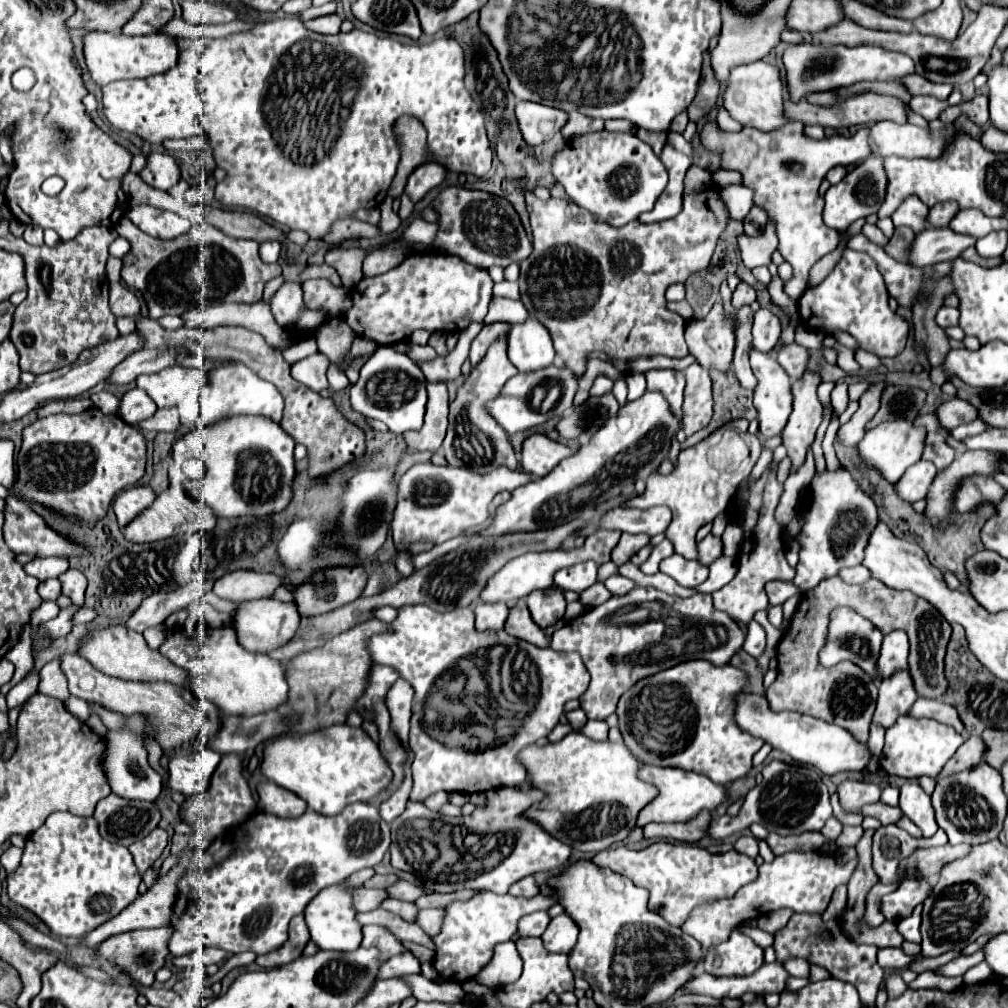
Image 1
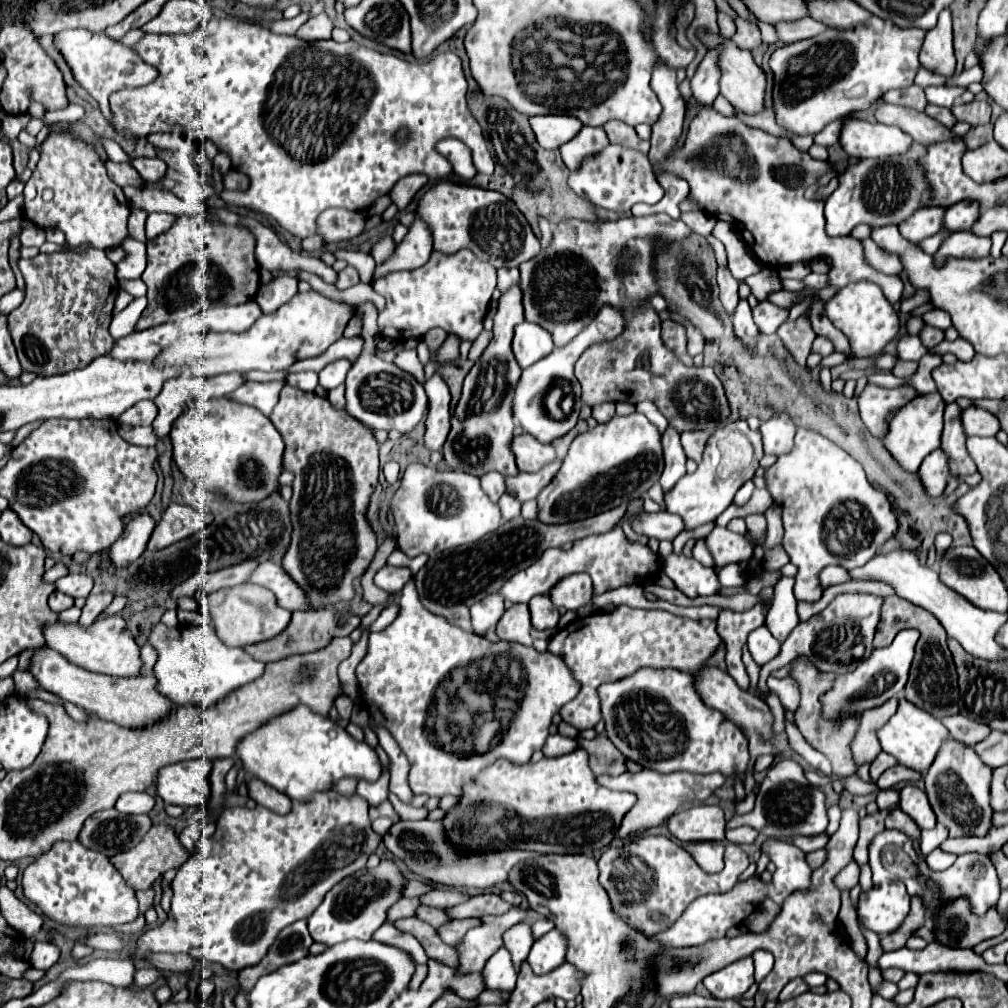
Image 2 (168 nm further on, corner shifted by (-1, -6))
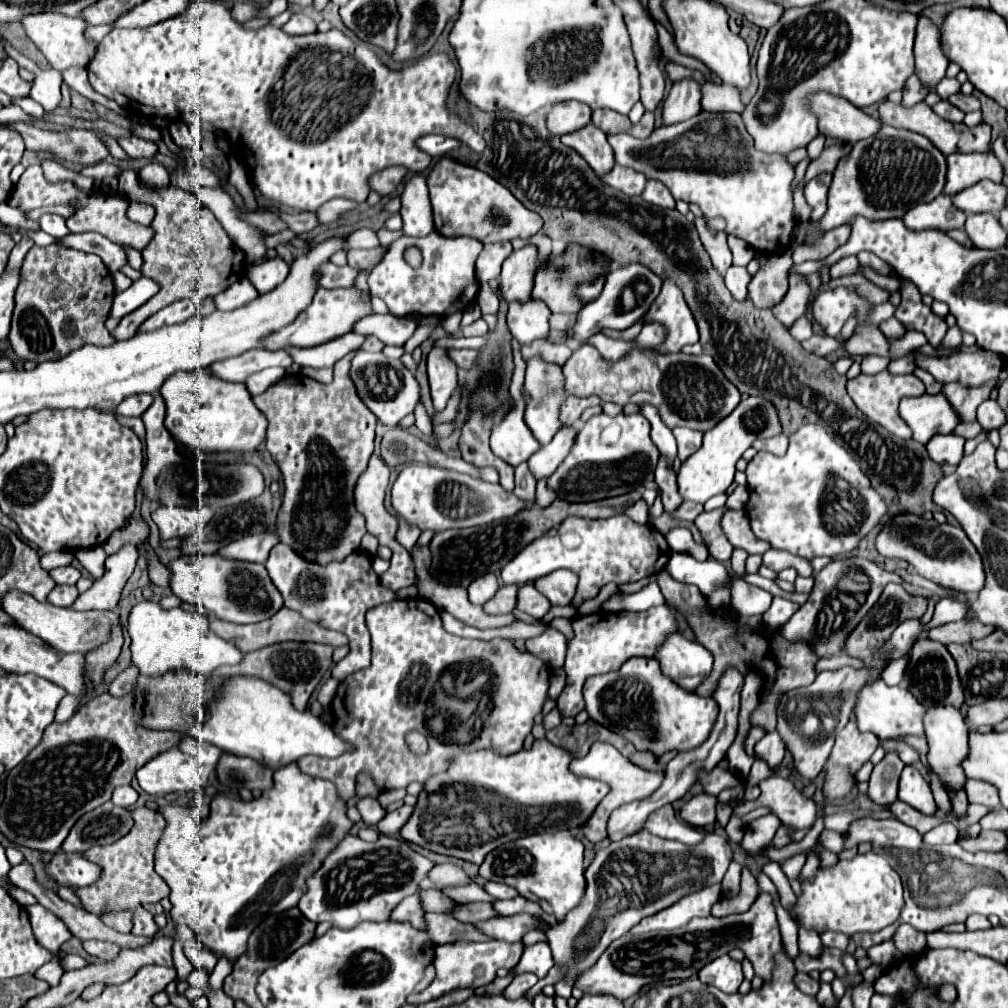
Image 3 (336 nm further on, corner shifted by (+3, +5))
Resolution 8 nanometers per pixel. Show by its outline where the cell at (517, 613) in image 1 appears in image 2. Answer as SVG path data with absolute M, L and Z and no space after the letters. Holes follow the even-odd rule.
M514 604L510 606L504 616L498 622L496 634L502 640L508 642L520 642L524 646L532 646L532 636L530 636L530 612L526 604Z

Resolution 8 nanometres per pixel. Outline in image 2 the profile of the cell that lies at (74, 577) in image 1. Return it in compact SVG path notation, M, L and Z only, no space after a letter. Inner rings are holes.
M68 574L68 576L56 580L56 590L64 592L72 598L78 598L78 596L86 598L92 590L92 578L86 574Z

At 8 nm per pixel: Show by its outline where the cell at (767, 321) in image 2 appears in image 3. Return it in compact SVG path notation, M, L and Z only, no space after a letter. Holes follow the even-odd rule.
M790 251L776 253L770 263L752 277L748 285L748 297L756 309L772 309L778 305L788 291L788 269L792 267Z

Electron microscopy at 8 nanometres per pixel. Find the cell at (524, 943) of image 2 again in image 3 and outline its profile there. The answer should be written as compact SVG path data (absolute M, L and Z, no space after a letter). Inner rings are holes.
M492 939L486 943L470 943L470 941L456 941L456 943L448 943L448 945L438 945L434 949L434 967L436 967L436 977L434 981L420 993L410 993L410 997L406 997L408 1003L412 1005L420 1005L420 1003L428 1003L436 997L442 997L454 989L476 989L482 985L488 985L494 977L496 971L500 967L504 969L512 969L522 955L524 943L516 941L502 941L502 939Z

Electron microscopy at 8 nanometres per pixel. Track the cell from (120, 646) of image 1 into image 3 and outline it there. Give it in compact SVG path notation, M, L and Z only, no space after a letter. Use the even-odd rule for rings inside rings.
M20 591L6 593L6 597L2 601L2 607L14 621L18 621L18 625L22 629L38 635L48 645L52 645L54 649L64 651L64 653L84 653L86 655L94 649L98 649L100 645L110 641L112 629L120 623L120 615L116 611L98 611L98 609L94 609L94 611L74 611L70 607L54 607L48 601L38 603L32 595L20 593Z

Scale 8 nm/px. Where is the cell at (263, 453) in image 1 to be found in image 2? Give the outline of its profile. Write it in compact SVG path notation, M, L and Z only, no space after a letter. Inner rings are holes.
M212 398L204 402L192 402L186 410L176 418L170 440L174 446L174 462L182 468L182 472L196 472L200 482L228 500L234 502L258 502L268 494L278 490L278 476L282 474L282 452L284 442L280 432L274 428L270 418L262 416L256 408L248 404L236 404L228 398Z

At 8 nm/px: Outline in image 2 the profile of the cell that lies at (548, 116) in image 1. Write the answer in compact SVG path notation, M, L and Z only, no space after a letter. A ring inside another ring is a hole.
M546 114L530 118L530 126L538 138L538 144L542 144L542 148L554 150L572 140L582 130L584 124L576 116Z

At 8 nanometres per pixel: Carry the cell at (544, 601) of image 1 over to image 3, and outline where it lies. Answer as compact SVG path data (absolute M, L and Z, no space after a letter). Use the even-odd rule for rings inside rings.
M528 583L524 587L520 587L518 591L518 609L532 615L534 619L542 619L546 615L546 611L550 611L550 601L546 601L546 597L542 597L542 593L538 593L538 589Z

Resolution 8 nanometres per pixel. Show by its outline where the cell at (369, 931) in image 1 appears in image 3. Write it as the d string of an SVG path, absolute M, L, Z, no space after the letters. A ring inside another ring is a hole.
M410 895L398 903L394 913L390 915L390 921L410 921L414 929L424 929L424 911L420 907L418 895Z

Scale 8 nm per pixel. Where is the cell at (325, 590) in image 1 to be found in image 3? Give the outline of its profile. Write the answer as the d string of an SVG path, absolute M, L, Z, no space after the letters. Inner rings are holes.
M352 353L334 365L334 381L322 385L306 375L286 375L262 395L254 397L256 407L268 417L266 449L278 463L284 477L284 499L278 511L276 533L280 543L292 547L302 559L318 565L332 561L344 561L350 553L360 549L360 541L366 535L366 519L354 505L354 485L366 471L368 459L374 451L374 413L360 401L352 381L348 379Z

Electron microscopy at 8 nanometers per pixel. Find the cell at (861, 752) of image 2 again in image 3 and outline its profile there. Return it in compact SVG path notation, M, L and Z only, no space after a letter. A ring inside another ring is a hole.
M854 719L836 735L834 749L826 763L826 799L842 799L852 791L852 787L856 785L854 773L872 757L878 743L878 737L858 731Z

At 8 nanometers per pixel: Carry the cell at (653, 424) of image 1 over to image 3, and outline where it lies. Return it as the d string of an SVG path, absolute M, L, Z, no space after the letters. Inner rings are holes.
M600 413L588 419L576 433L570 455L548 477L548 487L556 491L558 499L570 503L600 501L606 497L624 495L642 487L646 481L652 483L658 455L658 447L650 439L650 423L642 413L620 413L616 417Z

